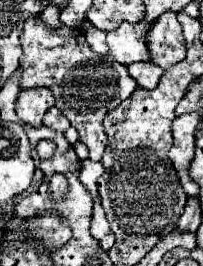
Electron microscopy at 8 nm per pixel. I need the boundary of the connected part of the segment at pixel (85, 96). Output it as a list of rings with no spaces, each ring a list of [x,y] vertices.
[[[38,16],[26,20],[20,40],[24,50],[20,58],[20,68],[24,70],[20,76],[20,88],[50,88],[56,96],[56,106],[78,130],[80,142],[88,146],[90,160],[100,160],[106,148],[106,134],[102,128],[104,116],[138,88],[130,78],[128,68],[114,62],[110,56],[96,54],[80,30],[62,26],[60,30],[52,32],[40,22]]]

